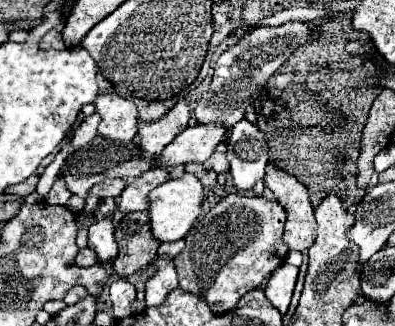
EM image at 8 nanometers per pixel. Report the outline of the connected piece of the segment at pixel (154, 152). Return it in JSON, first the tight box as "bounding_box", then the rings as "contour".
{"bounding_box":[138,100,190,156],"contour":[[[180,100],[170,114],[166,114],[158,122],[138,122],[138,138],[140,146],[148,156],[158,156],[164,146],[168,146],[182,130],[188,128],[190,120],[190,108],[186,100]]]}

